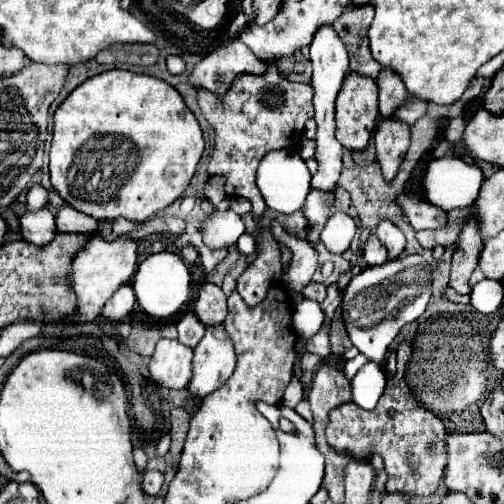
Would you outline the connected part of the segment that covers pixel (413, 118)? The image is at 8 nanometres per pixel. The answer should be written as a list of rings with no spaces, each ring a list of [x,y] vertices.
[[[410,97],[410,101],[406,105],[402,105],[400,109],[396,109],[392,117],[406,125],[414,125],[426,113],[426,107],[428,107],[426,101],[416,101],[416,97]]]

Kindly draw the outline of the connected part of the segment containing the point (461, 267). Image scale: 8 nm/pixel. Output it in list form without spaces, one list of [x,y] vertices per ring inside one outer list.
[[[472,217],[462,227],[460,243],[458,243],[458,249],[454,251],[454,257],[452,257],[450,287],[456,293],[460,293],[460,295],[468,295],[470,293],[468,279],[470,279],[472,271],[478,265],[480,251],[482,251],[482,239],[480,239],[480,233],[478,233],[478,221]]]

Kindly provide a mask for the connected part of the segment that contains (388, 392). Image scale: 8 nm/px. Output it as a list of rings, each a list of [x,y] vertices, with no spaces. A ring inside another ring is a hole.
[[[404,341],[398,347],[396,375],[388,379],[386,389],[372,411],[364,411],[352,401],[342,403],[330,411],[326,439],[332,449],[340,453],[350,453],[356,459],[368,459],[372,455],[380,455],[390,475],[386,485],[388,493],[426,497],[438,489],[438,483],[444,477],[442,465],[446,465],[446,445],[444,445],[446,429],[434,413],[418,405],[418,401],[414,399],[404,381],[404,367],[410,353],[412,353],[410,343]]]

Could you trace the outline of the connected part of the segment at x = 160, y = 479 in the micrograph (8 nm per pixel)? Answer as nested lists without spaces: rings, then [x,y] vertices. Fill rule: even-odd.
[[[146,471],[144,473],[144,481],[142,481],[142,489],[146,495],[158,495],[160,487],[164,483],[164,475],[160,471]]]

